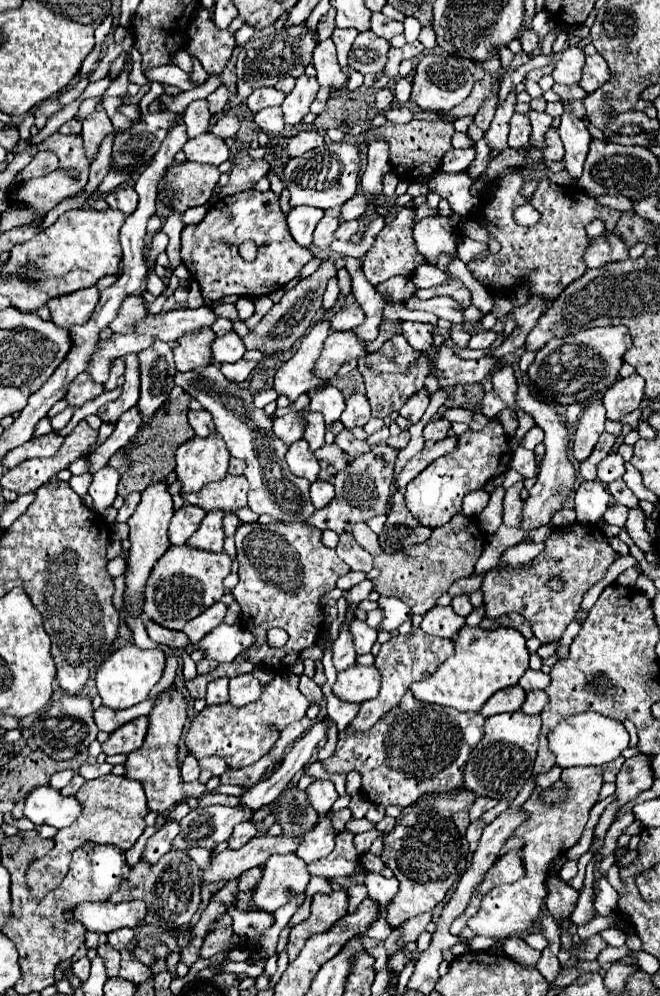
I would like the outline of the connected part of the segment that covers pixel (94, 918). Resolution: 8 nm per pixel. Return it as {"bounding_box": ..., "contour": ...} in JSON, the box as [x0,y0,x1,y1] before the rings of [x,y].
{"bounding_box":[74,901,146,933],"contour":[[[126,901],[126,903],[80,903],[74,909],[74,919],[80,921],[88,931],[110,933],[120,927],[144,925],[146,903],[144,901]]]}

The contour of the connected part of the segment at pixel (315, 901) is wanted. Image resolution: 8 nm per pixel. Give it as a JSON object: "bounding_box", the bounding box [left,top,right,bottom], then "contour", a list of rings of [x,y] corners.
{"bounding_box":[288,891,348,961],"contour":[[[332,891],[330,895],[314,895],[312,897],[312,915],[296,925],[290,931],[290,939],[288,939],[288,957],[290,961],[294,961],[298,957],[298,953],[302,951],[306,939],[314,933],[324,933],[328,931],[336,921],[340,921],[346,915],[348,901],[346,901],[346,891]]]}

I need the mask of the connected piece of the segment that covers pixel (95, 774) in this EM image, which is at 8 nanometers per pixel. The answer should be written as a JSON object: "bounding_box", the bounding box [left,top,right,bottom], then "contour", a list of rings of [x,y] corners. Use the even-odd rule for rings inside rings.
{"bounding_box":[76,763,112,779],"contour":[[[84,763],[76,773],[82,775],[84,779],[98,779],[102,775],[108,775],[110,771],[112,771],[112,765],[108,765],[108,763],[102,763],[102,765],[98,765],[98,763],[88,765],[88,763]]]}

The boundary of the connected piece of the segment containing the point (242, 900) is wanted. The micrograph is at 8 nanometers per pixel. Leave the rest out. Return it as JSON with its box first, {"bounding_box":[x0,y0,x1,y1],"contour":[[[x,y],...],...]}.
{"bounding_box":[234,889,260,911],"contour":[[[254,889],[252,891],[240,891],[240,895],[236,895],[234,907],[240,911],[260,911],[256,907],[256,903],[252,903],[252,895],[254,895]]]}

